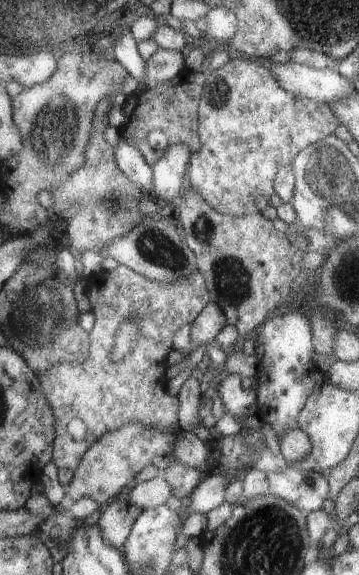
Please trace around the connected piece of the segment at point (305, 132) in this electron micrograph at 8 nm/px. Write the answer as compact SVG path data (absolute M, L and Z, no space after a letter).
M235 55L221 68L208 72L197 114L201 146L191 155L187 185L221 214L231 216L262 213L275 193L277 171L284 166L290 166L292 170L293 161L300 152L336 133L341 124L327 103L288 93L275 80L264 61Z

